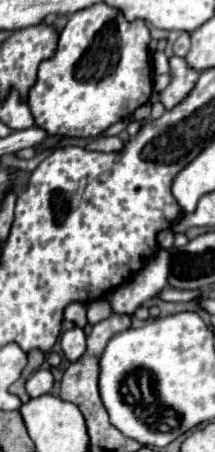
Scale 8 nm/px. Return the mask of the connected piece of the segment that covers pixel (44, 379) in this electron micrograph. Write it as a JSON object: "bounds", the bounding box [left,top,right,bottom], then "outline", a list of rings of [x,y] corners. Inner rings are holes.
{"bounds":[27,369,55,397],"outline":[[[39,369],[27,379],[27,393],[29,397],[41,397],[51,391],[53,383],[55,383],[53,373],[49,369]]]}

